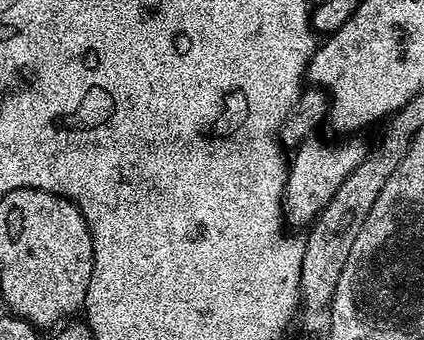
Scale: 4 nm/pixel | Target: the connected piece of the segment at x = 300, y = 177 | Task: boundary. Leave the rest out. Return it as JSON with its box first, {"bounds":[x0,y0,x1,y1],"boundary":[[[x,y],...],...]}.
{"bounds":[281,137,367,229],"boundary":[[[310,137],[304,139],[292,152],[287,163],[285,176],[285,197],[281,210],[286,224],[294,223],[302,229],[308,228],[317,214],[335,197],[335,189],[347,181],[347,177],[365,160],[367,147],[361,137],[345,137],[342,143],[328,143],[325,139]]]}

